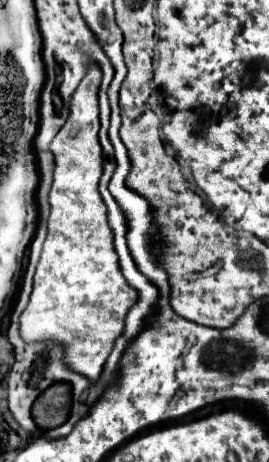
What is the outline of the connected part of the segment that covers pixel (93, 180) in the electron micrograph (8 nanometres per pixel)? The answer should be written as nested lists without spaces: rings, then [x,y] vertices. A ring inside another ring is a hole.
[[[91,63],[79,87],[75,89],[69,105],[69,117],[61,131],[55,135],[51,143],[51,153],[55,157],[55,177],[53,187],[49,193],[49,233],[43,243],[43,253],[37,263],[33,293],[29,299],[27,309],[19,317],[19,333],[25,343],[39,343],[39,341],[53,341],[63,349],[65,365],[87,377],[95,383],[101,377],[103,365],[113,351],[115,339],[125,329],[125,315],[137,303],[137,291],[125,281],[119,257],[113,245],[113,231],[107,221],[107,207],[99,195],[99,179],[103,173],[103,149],[99,145],[99,83],[101,83],[101,69],[99,65]]]

